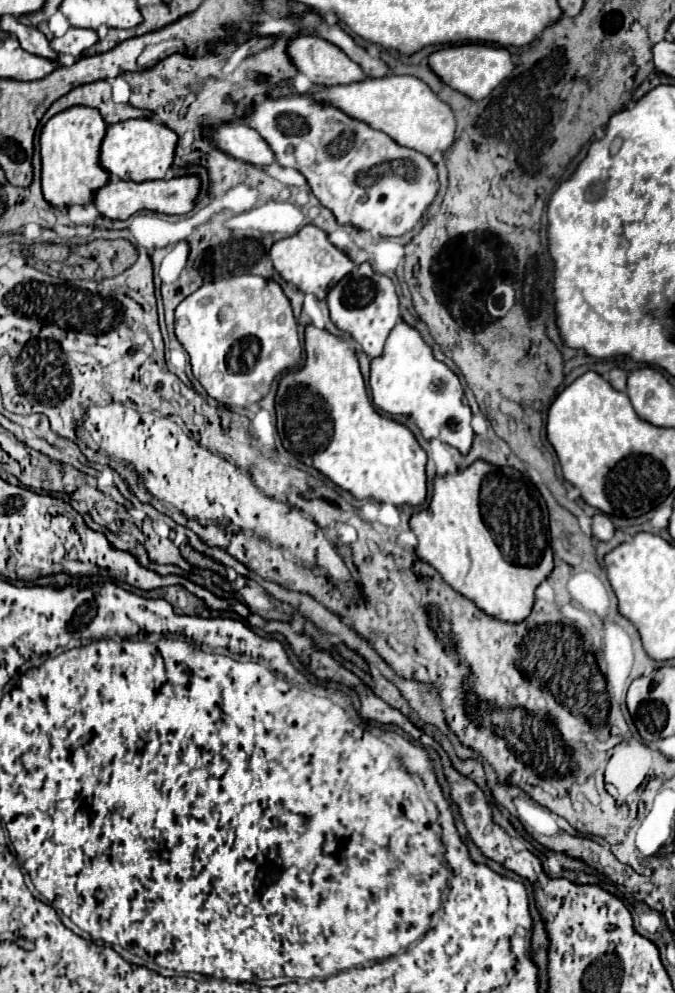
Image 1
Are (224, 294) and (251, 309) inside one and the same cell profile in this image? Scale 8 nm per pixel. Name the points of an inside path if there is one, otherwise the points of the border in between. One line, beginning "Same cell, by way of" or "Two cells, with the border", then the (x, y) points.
Same cell, by way of (238, 299)

